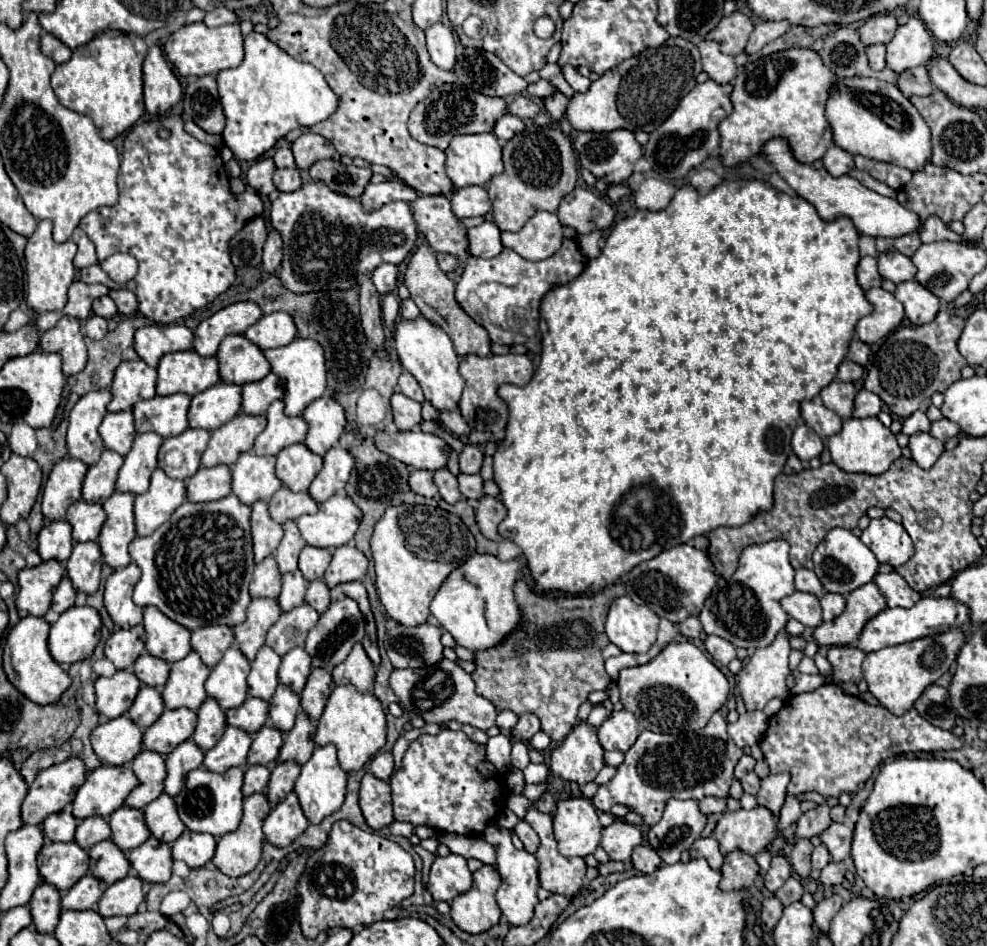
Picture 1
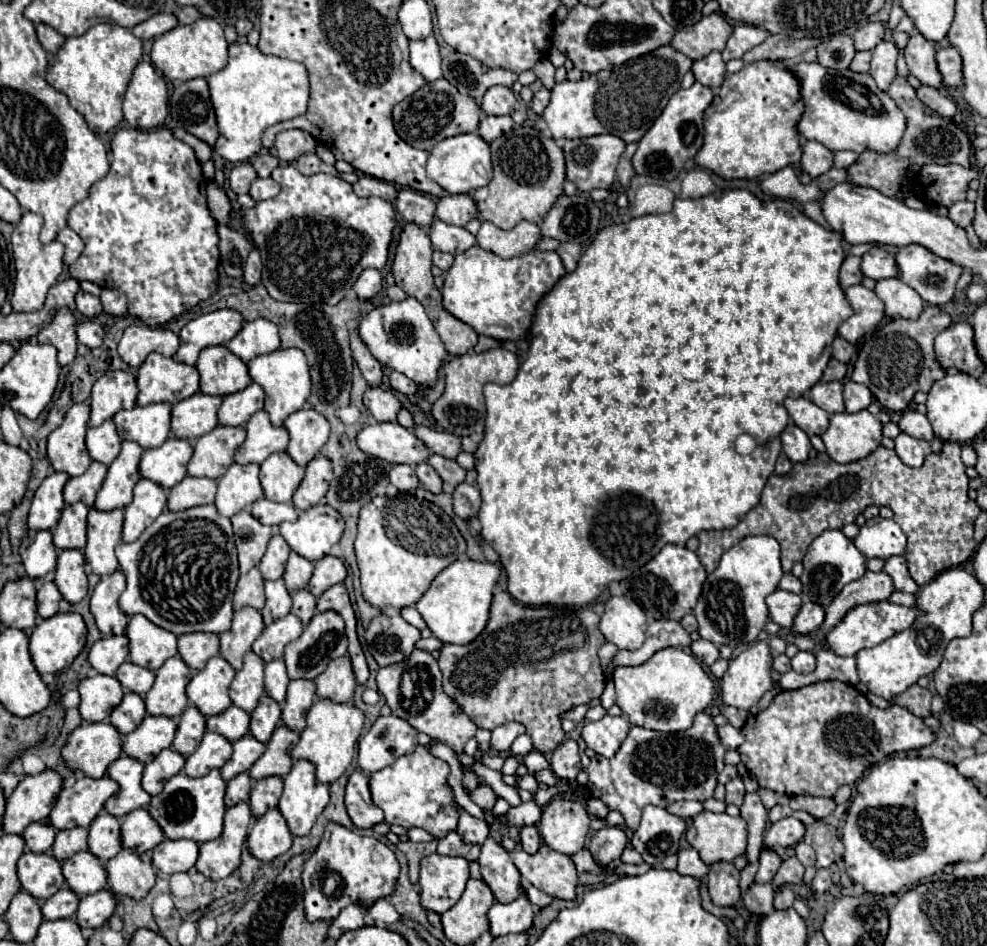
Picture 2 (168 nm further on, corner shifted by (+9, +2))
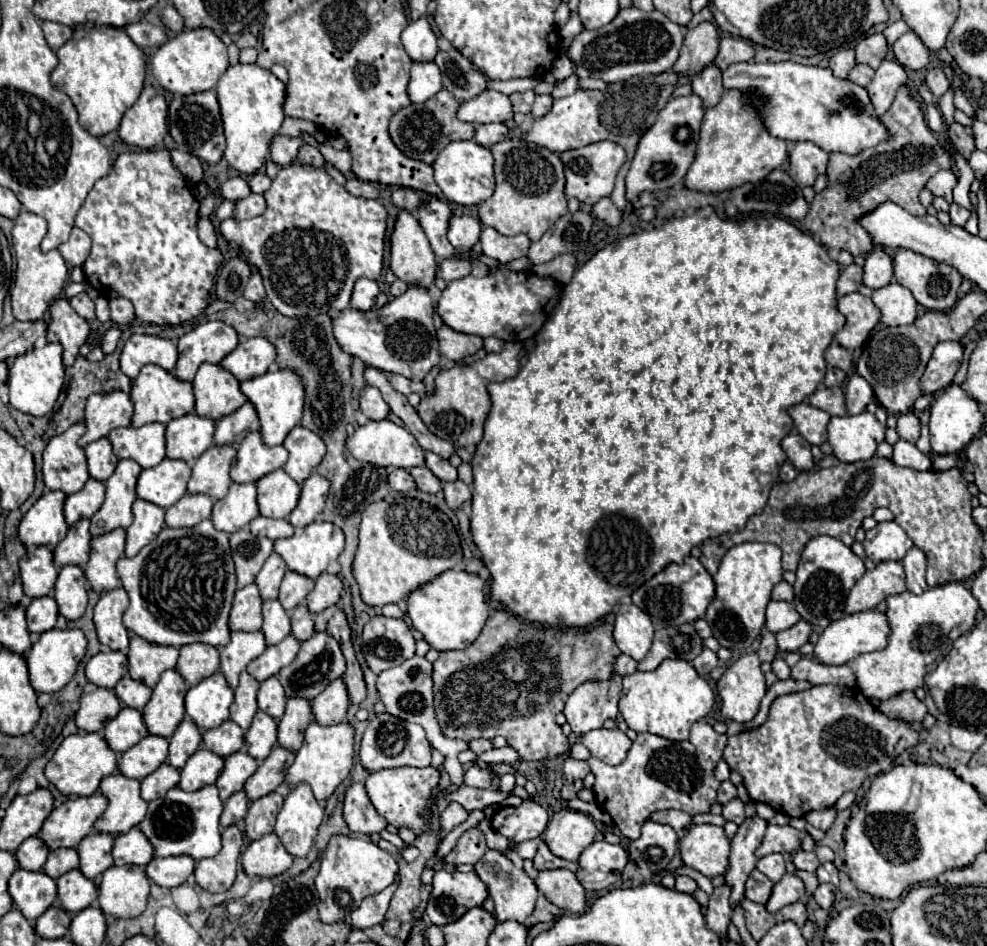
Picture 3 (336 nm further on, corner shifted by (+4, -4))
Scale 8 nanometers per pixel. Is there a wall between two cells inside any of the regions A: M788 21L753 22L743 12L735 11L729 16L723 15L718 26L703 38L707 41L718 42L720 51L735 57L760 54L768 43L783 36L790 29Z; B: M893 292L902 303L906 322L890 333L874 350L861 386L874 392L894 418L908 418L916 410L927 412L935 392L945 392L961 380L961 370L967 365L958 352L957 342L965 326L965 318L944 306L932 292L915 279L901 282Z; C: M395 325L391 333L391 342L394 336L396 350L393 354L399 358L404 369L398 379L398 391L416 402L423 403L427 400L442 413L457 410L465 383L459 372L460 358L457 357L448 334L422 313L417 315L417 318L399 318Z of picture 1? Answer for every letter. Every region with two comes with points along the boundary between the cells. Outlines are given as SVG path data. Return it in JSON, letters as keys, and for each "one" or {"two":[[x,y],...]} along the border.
{"A":{"two":[[754,23],[752,31],[747,37],[747,42],[743,47],[744,54]]},"B":{"two":[[942,304],[936,315],[927,323],[907,323]]},"C":{"two":[[404,370],[415,379],[425,399]]}}

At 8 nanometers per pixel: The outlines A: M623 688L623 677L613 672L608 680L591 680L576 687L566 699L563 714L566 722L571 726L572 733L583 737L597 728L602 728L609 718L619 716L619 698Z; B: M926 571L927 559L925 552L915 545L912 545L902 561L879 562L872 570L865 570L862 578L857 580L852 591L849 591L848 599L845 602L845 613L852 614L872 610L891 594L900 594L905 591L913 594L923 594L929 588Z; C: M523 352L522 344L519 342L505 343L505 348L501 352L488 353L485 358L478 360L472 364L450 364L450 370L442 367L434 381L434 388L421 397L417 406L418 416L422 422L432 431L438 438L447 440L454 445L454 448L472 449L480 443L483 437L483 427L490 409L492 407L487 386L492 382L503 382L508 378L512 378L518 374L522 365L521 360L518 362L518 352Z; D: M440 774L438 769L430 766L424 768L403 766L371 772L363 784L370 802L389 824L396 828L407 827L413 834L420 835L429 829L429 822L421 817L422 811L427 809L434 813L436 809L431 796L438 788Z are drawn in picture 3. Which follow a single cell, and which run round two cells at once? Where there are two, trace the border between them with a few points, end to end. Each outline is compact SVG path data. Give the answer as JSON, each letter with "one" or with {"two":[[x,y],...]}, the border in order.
{"A":"one","B":{"two":[[901,561],[904,576],[907,590]]},"C":"one","D":"one"}

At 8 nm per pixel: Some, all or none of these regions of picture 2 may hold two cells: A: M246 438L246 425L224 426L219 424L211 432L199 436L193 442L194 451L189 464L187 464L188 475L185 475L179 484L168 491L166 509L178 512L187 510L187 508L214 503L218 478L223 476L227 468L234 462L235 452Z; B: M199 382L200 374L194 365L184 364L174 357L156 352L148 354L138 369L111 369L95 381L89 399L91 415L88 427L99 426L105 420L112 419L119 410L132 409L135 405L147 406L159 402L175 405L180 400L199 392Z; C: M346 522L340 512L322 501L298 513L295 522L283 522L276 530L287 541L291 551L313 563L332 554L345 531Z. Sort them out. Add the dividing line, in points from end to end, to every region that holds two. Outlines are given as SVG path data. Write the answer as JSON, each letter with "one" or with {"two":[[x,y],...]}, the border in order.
{"A":{"two":[[188,475],[203,476],[217,479]]},"B":{"two":[[135,370],[138,386],[136,404]]},"C":"one"}

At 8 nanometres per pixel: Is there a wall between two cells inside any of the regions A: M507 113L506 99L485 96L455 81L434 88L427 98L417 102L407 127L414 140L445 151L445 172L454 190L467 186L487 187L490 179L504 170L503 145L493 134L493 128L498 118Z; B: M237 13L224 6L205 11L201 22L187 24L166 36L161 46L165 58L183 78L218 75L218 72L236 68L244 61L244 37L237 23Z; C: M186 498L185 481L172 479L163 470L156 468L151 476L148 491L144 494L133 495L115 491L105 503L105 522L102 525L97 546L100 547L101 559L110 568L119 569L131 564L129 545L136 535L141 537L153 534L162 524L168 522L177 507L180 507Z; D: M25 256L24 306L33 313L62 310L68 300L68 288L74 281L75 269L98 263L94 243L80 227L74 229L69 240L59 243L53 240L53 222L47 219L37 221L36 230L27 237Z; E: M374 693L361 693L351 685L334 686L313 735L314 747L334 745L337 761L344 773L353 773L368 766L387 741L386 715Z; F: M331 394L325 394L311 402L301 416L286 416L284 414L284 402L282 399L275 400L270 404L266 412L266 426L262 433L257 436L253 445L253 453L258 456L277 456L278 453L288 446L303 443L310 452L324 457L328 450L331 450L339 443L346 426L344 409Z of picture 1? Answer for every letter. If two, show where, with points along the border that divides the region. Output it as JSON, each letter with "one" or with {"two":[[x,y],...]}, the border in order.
{"A":{"two":[[492,132],[456,134],[450,140],[445,151]]},"B":{"two":[[201,22],[208,26],[236,23]]},"C":{"two":[[135,495],[132,511],[134,529],[137,534]]},"D":{"two":[[70,239],[76,245],[76,251],[72,260],[75,268]]},"E":"one","F":{"two":[[301,414],[307,425],[303,442]]}}

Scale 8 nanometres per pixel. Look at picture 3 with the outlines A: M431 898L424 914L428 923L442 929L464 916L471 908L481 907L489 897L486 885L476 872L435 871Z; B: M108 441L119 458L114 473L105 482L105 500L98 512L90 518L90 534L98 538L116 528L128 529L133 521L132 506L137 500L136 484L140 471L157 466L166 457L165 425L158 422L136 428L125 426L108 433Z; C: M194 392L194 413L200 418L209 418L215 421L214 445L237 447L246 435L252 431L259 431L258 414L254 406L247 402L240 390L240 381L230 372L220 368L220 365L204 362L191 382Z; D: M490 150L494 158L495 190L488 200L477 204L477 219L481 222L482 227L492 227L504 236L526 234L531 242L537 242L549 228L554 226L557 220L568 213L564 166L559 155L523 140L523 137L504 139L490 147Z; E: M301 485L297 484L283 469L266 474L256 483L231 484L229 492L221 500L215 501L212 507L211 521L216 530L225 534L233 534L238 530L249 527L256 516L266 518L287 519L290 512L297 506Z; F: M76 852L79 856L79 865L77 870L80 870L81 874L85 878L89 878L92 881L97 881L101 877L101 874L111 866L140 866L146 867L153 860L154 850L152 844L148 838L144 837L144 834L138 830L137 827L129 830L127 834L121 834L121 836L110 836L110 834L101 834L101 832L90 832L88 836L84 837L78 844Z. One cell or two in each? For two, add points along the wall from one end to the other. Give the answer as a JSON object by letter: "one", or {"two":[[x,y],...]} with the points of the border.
{"A":"one","B":{"two":[[119,460],[122,458],[133,459],[143,468]]},"C":{"two":[[246,400],[236,409],[215,421]]},"D":"one","E":{"two":[[256,483],[256,503],[259,514]]},"F":{"two":[[114,837],[111,846],[114,864]]}}

